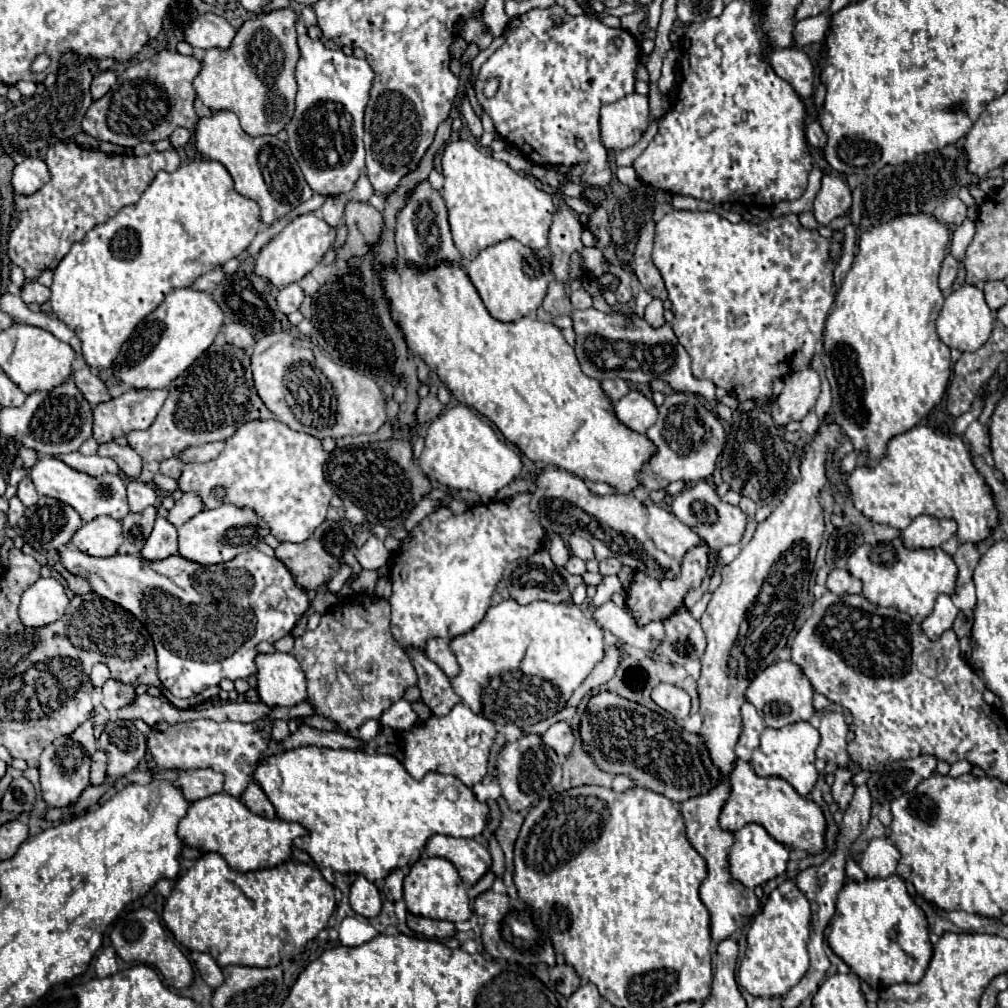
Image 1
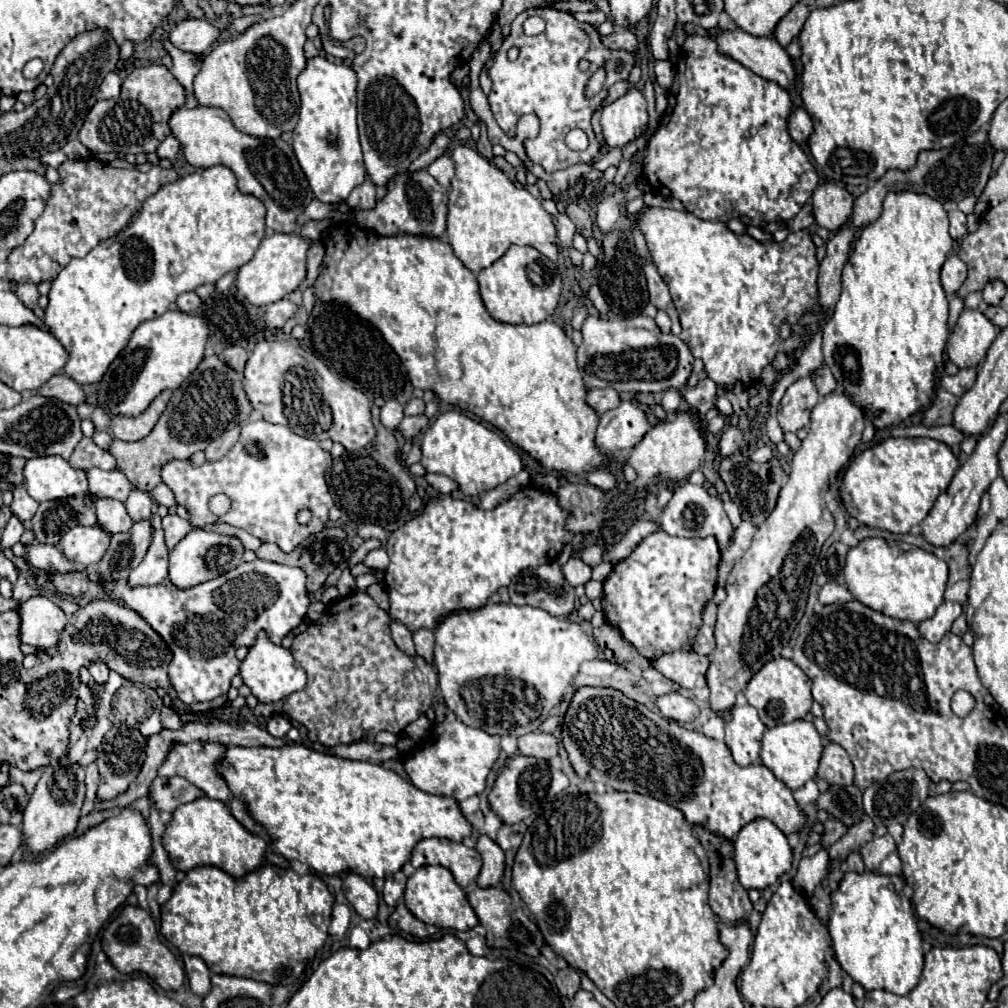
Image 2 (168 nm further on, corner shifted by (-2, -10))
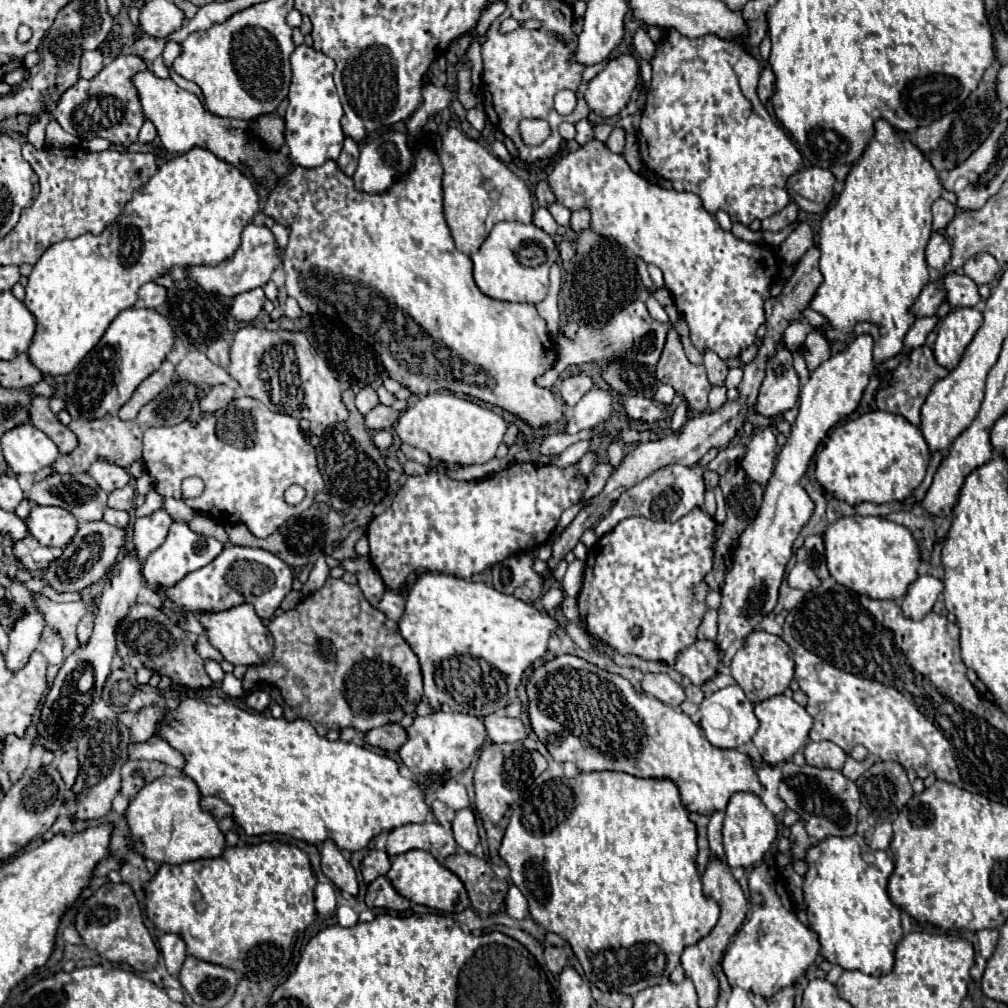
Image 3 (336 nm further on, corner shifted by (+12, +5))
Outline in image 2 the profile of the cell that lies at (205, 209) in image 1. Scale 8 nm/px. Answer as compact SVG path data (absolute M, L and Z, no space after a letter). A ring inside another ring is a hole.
M213 166L213 168L205 168L205 170L197 170L185 178L179 178L177 182L173 184L165 184L157 194L153 194L151 198L147 198L143 202L143 208L131 218L131 222L121 230L117 232L113 238L107 238L107 240L101 240L85 258L73 258L61 272L59 276L53 280L53 286L51 286L51 292L49 292L49 306L45 310L45 324L49 326L51 334L65 346L65 350L69 352L69 362L65 364L65 374L71 376L73 380L77 380L79 384L95 384L103 378L103 374L107 372L109 364L117 358L117 354L127 346L133 330L145 322L145 320L151 320L151 318L157 318L161 316L163 312L167 312L169 308L175 306L175 300L179 294L183 292L189 292L189 290L195 290L197 286L203 286L207 282L217 282L221 276L225 276L227 272L233 272L233 270L239 270L243 264L247 264L255 250L259 248L261 240L265 238L265 206L261 200L257 200L255 196L245 196L239 192L237 188L237 180L235 180L235 174L225 168L225 166Z

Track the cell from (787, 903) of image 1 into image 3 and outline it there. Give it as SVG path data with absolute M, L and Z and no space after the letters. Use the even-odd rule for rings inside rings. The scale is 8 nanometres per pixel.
M765 861L753 867L749 875L749 901L751 919L741 925L729 943L721 967L731 987L741 987L753 995L769 999L783 987L793 985L793 981L803 975L811 963L815 963L819 941L817 933L797 919L777 867Z

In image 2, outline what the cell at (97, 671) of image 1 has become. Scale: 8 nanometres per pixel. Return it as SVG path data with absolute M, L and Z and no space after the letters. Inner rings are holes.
M93 662L93 664L89 666L89 672L91 672L91 676L93 676L93 680L95 680L97 684L105 684L107 678L109 678L109 668L107 668L103 662Z

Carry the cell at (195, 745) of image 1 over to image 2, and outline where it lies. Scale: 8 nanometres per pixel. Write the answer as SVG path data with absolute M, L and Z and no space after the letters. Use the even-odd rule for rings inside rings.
M195 740L195 742L189 742L189 744L175 744L169 750L165 762L159 766L159 776L183 776L191 784L199 786L205 792L205 796L219 800L219 802L229 802L233 798L233 794L231 794L227 782L223 780L223 776L219 772L219 766L225 760L225 754L227 754L227 746L219 744L219 742Z

